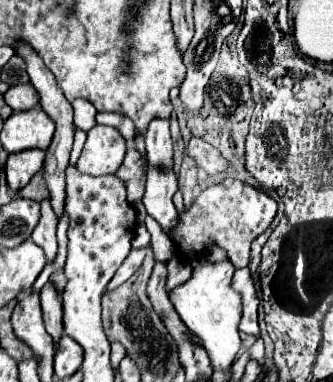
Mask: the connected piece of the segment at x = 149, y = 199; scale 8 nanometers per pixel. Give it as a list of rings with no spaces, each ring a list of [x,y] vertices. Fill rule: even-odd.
[[[149,167],[143,205],[147,213],[159,223],[163,233],[167,233],[167,237],[171,237],[173,225],[177,225],[179,219],[179,213],[171,201],[175,191],[177,191],[177,179],[173,171],[161,171]]]

